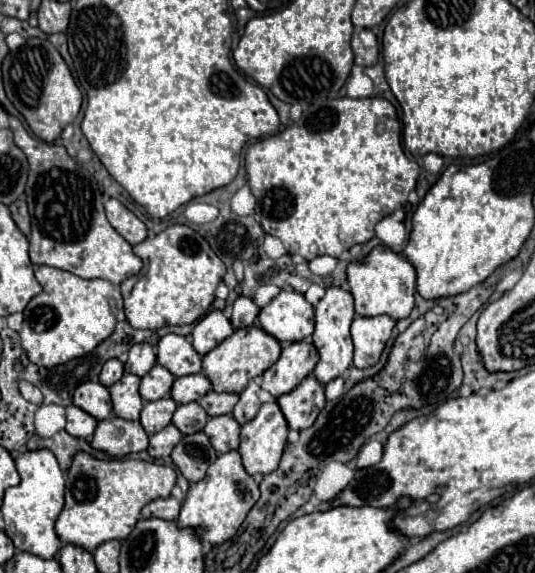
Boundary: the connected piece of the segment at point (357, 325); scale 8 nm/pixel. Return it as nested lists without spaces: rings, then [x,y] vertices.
[[[356,316],[352,322],[354,366],[370,368],[380,360],[380,354],[392,334],[394,320],[390,316]]]

